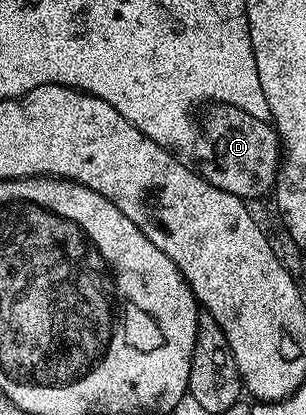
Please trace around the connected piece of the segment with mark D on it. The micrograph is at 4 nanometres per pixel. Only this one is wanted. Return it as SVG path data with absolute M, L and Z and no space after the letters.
M227 103L208 106L206 111L203 127L201 123L201 135L211 146L211 159L205 160L201 166L203 178L217 185L217 189L225 189L225 193L233 193L244 201L259 199L267 194L270 196L281 166L279 135L274 126L266 119L249 117L249 113Z

